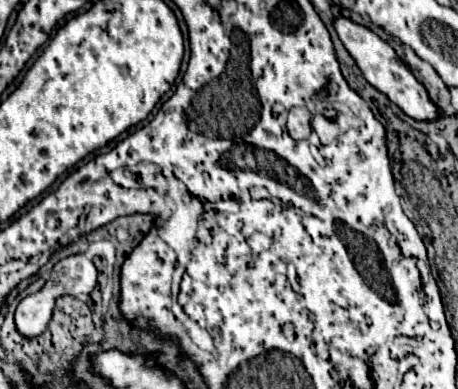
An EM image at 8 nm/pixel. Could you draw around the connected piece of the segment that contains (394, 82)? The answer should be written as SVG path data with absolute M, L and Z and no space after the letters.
M338 18L334 22L334 28L338 32L338 38L342 40L342 44L346 46L346 50L352 54L352 58L356 60L358 68L362 70L364 78L378 88L382 94L386 94L396 106L400 106L404 110L404 114L408 114L414 120L422 120L422 122L434 122L440 118L440 110L438 106L430 100L426 88L422 82L418 82L418 78L412 74L412 70L398 58L398 54L394 52L394 48L384 42L380 36L376 36L372 30L358 26L346 18Z

